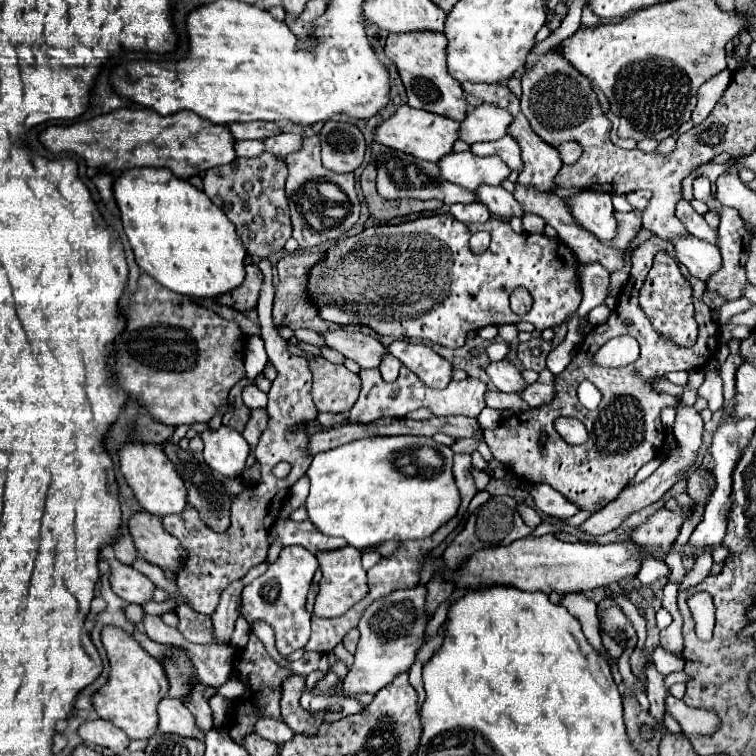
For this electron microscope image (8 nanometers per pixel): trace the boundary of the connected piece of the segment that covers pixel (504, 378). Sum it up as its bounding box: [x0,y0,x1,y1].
[485,360,527,392]

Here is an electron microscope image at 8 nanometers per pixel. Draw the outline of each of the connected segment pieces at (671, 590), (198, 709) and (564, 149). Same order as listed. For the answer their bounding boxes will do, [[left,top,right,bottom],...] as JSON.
[[663,582,681,612],[185,682,213,732],[557,142,581,164]]

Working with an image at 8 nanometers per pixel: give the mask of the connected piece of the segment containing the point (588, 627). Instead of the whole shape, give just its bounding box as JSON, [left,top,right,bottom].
[559,594,609,663]

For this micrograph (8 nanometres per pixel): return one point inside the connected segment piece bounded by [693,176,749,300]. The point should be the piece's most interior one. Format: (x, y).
(730, 280)

